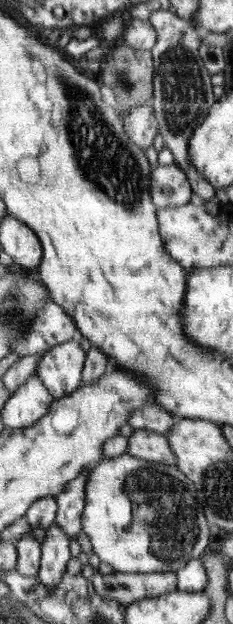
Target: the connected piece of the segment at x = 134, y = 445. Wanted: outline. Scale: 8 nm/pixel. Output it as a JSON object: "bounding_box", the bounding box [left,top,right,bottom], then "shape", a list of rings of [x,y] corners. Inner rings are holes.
{"bounding_box":[127,429,175,465],"shape":[[[134,429],[128,438],[127,454],[163,465],[175,465],[175,456],[167,444],[166,436],[147,431],[147,429]]]}

